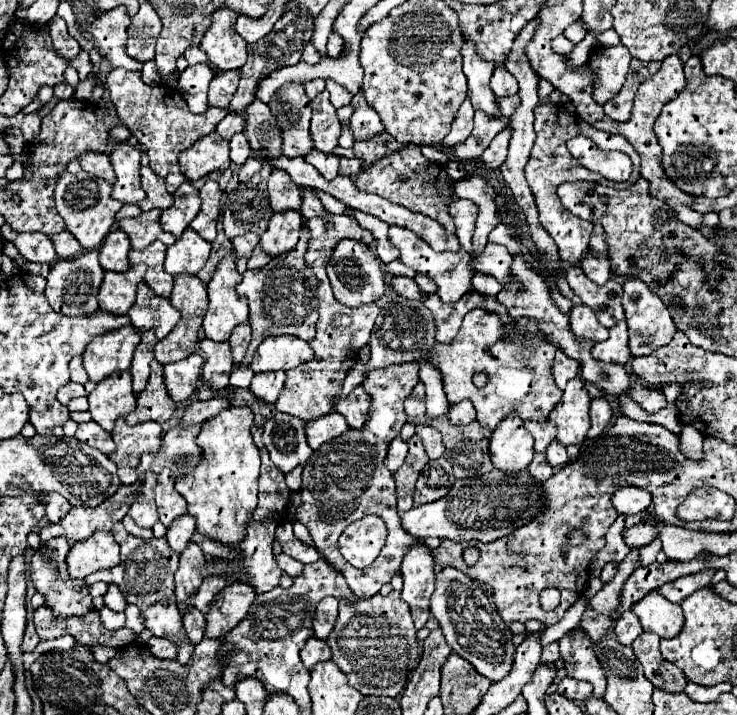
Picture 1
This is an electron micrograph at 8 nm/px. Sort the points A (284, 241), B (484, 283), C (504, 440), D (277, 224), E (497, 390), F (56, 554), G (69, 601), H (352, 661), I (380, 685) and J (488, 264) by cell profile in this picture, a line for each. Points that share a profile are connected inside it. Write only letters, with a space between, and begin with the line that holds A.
A D
B
C
E
F G
H I
J

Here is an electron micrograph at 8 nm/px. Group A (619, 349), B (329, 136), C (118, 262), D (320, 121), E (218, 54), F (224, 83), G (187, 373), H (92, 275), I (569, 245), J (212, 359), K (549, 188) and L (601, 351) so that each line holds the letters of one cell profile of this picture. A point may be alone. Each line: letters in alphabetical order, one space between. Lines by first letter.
A L
B D
C
E
F
G
H
I K
J

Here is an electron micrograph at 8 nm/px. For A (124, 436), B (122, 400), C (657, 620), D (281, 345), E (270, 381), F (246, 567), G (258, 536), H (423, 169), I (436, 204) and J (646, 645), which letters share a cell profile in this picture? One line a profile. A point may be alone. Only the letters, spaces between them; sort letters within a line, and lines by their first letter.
A
B
C
D
E
F G
H I
J

